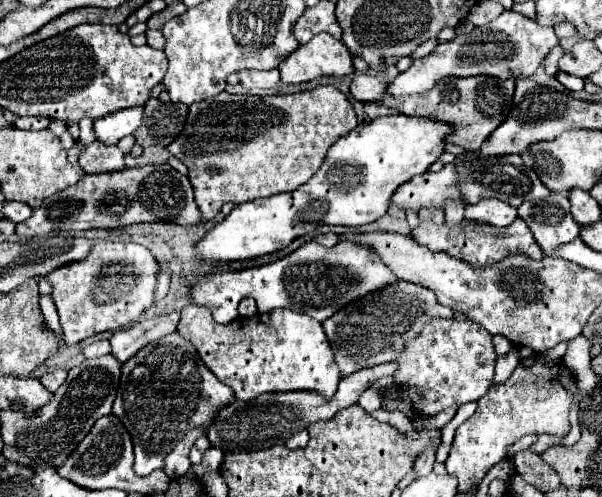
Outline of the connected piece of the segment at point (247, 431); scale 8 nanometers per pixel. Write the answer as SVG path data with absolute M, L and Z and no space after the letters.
M388 362L374 368L364 368L362 372L354 372L350 376L344 376L338 384L336 394L326 400L318 392L278 392L270 396L258 396L256 400L242 402L234 400L222 412L218 414L218 420L208 426L206 436L212 442L212 446L224 450L224 452L250 452L250 450L262 450L280 442L286 442L292 434L298 434L306 430L310 424L320 420L330 420L338 410L348 408L358 402L360 394L378 378L392 376L398 368L398 362Z

